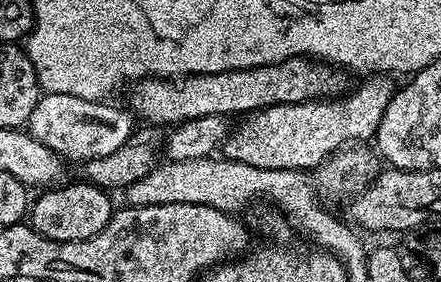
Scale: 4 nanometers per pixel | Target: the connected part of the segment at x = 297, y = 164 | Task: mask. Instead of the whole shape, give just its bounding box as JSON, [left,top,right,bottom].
[220,75,396,170]

